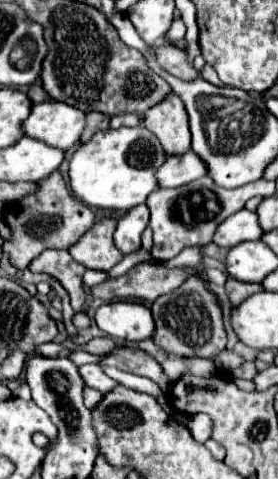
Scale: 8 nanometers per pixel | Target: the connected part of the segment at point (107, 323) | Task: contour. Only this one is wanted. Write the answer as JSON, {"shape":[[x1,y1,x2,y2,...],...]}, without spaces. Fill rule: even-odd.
{"shape":[[108,302,102,304,96,314,96,324,100,330,112,338,124,342,148,340,154,334,154,320,150,310,140,302]]}

